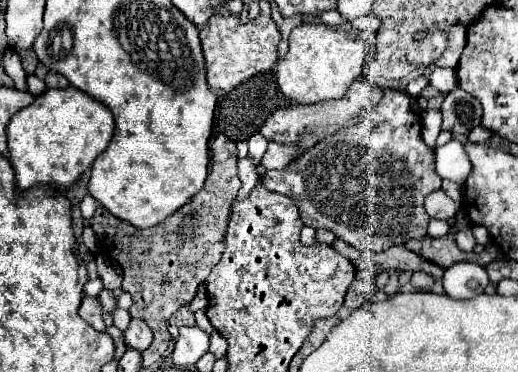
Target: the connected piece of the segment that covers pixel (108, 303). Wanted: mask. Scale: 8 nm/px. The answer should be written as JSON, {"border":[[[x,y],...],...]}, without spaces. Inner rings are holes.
{"border":[[[103,289],[99,301],[101,301],[101,307],[103,307],[103,319],[105,319],[105,323],[113,323],[113,317],[111,317],[111,311],[113,311],[113,307],[115,307],[115,297],[113,297],[113,293],[107,291],[107,289]]]}

